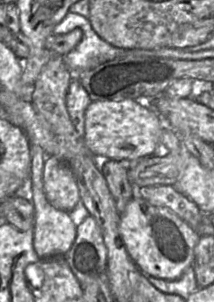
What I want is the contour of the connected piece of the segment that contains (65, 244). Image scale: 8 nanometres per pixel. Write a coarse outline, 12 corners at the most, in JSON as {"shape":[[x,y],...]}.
{"shape":[[31,145],[35,222],[33,246],[41,260],[64,255],[77,225],[46,199],[47,155]]}

